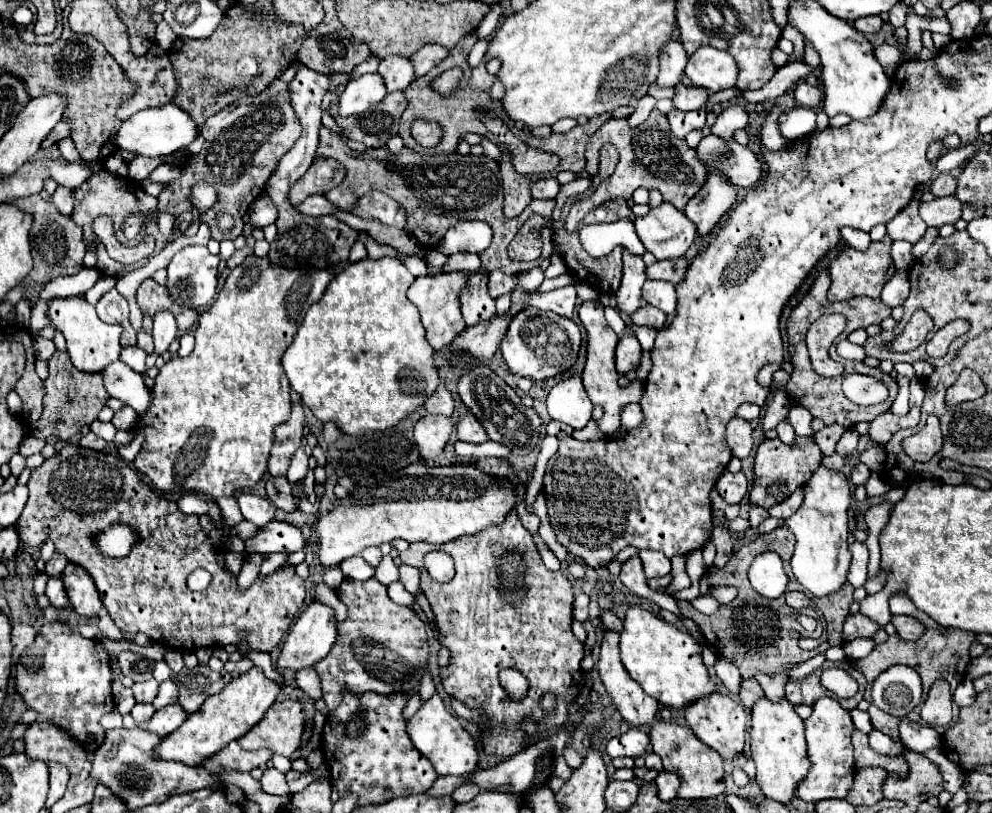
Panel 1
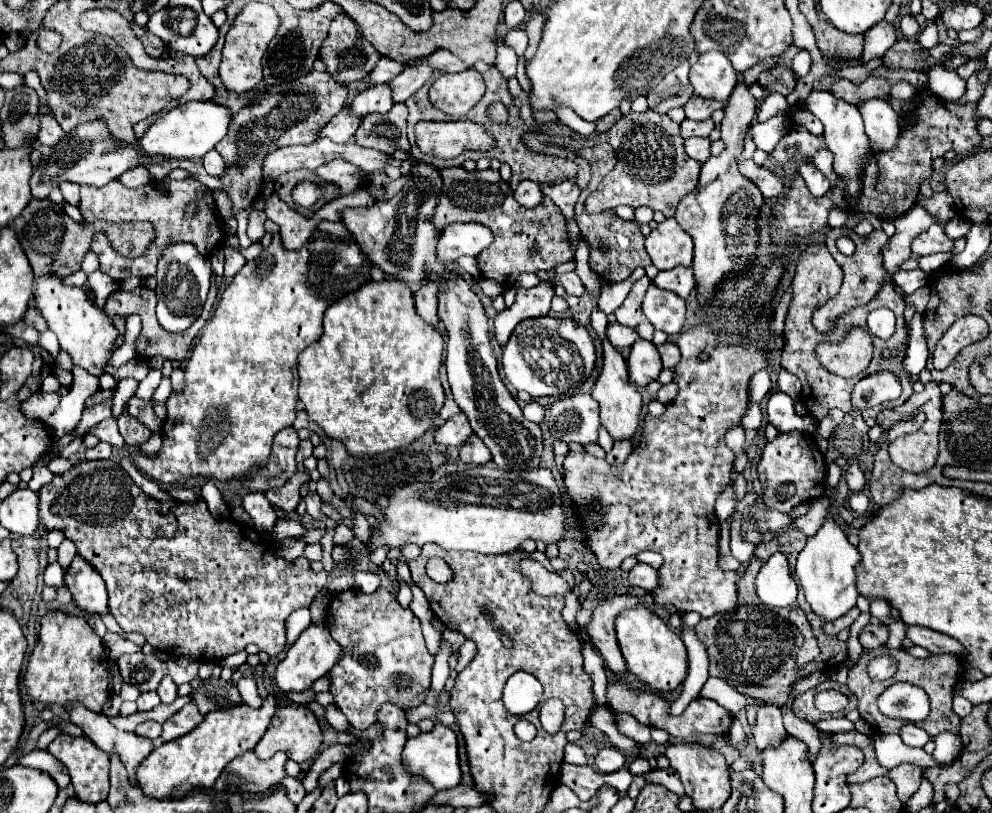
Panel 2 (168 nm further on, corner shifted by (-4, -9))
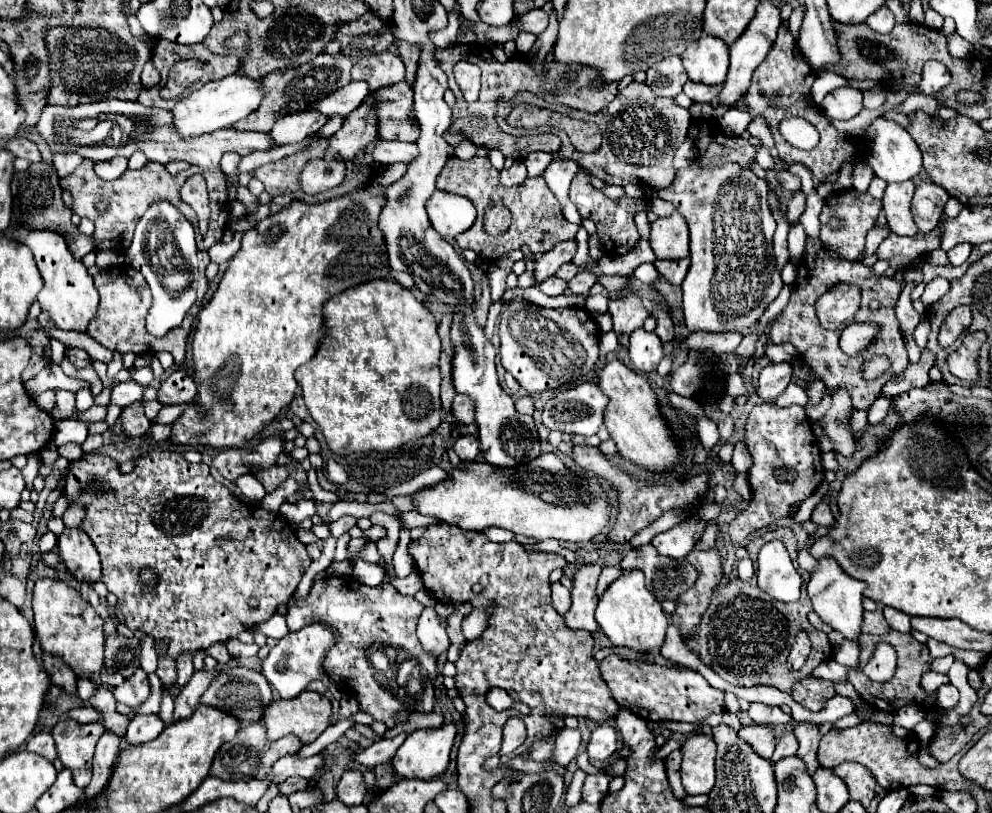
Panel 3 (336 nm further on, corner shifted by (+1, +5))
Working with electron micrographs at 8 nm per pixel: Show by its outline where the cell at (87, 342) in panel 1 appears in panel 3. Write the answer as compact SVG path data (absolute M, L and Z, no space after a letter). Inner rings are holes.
M14 224L12 232L18 242L26 244L32 250L38 270L44 278L44 288L38 294L42 310L46 310L52 316L58 328L86 332L88 322L94 318L98 310L98 292L94 288L92 276L86 272L86 266L70 254L62 234L54 234L54 230L30 230L28 226Z

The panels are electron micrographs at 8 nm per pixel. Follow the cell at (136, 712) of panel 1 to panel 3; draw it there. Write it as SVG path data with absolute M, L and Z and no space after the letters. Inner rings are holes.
M136 714L128 728L126 728L126 740L128 744L146 744L160 736L160 730L164 728L164 722L158 714Z

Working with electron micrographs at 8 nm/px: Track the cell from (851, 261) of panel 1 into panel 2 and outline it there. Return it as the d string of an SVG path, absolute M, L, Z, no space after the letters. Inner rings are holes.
M837 228L837 230L831 230L831 232L827 234L827 248L829 248L829 252L833 254L833 258L837 260L837 264L839 264L841 270L843 270L843 286L841 286L841 290L839 290L839 294L837 294L835 298L831 298L825 306L821 306L821 308L815 310L815 314L813 314L813 326L815 326L819 332L831 330L831 326L833 326L833 322L837 320L839 314L843 314L843 312L847 312L847 310L851 310L851 308L869 304L869 300L879 292L879 288L883 288L883 284L893 282L893 278L891 278L891 276L887 274L887 270L883 268L883 254L881 254L881 250L883 250L883 246L887 244L889 236L887 236L883 230L873 230L873 232L869 234L869 240L867 240L867 242L861 242L859 236L857 236L857 234L851 234L851 232L849 232L847 236L857 244L857 250L855 250L853 256L843 256L843 254L839 252L839 248L835 246L835 242L837 242L837 238L839 238L839 228Z

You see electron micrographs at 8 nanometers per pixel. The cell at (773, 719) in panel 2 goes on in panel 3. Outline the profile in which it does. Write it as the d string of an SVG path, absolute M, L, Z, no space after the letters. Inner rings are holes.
M786 732L786 734L778 740L778 746L776 746L770 762L778 762L778 760L782 760L782 758L786 758L786 756L794 756L796 750L798 750L798 740L796 740L796 736L794 736L792 732Z

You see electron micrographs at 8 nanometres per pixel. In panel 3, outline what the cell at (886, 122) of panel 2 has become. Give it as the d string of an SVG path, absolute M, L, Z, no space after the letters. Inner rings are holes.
M876 118L872 122L872 126L868 128L868 156L866 162L872 166L874 174L880 176L886 182L904 182L904 180L912 180L920 170L922 170L922 152L918 148L918 144L914 142L914 138L896 122L892 120L884 120L884 118Z

